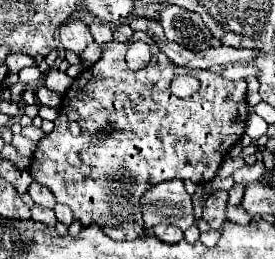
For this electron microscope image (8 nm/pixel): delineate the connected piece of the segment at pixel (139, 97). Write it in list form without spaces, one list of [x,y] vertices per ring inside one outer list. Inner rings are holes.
[[[118,41],[102,45],[102,57],[84,69],[66,91],[60,117],[54,121],[52,133],[38,141],[32,153],[32,163],[26,169],[34,181],[48,187],[56,195],[58,203],[64,203],[72,209],[74,219],[80,221],[82,227],[96,223],[108,237],[116,241],[132,241],[148,235],[140,213],[140,197],[146,189],[150,189],[150,185],[170,179],[188,179],[198,185],[214,179],[228,149],[242,139],[248,119],[244,79],[232,81],[206,69],[176,67],[162,52],[157,56],[157,63],[150,63],[150,67],[144,71],[132,73],[124,63],[126,49],[128,45]],[[176,73],[197,74],[201,82],[199,92],[186,99],[174,97],[170,93],[170,81],[176,77]],[[72,121],[80,125],[80,137],[70,135],[68,127]],[[106,127],[114,127],[114,131],[102,143],[92,143],[94,133]]]

